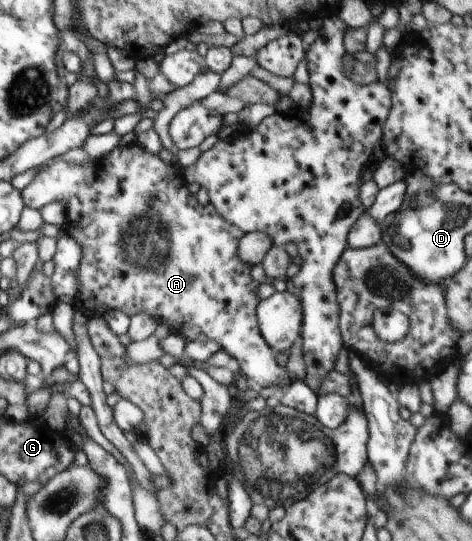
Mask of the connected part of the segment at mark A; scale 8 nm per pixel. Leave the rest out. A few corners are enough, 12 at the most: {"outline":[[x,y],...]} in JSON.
{"outline":[[133,142],[53,162],[83,249],[74,309],[213,341],[255,388],[301,309],[238,255],[244,232]]}

